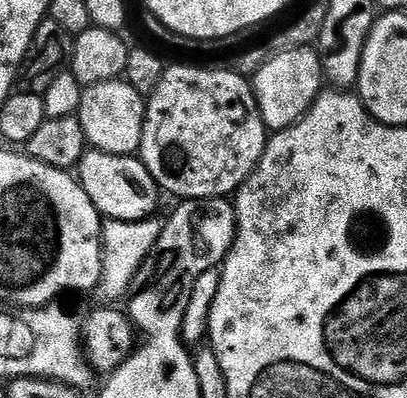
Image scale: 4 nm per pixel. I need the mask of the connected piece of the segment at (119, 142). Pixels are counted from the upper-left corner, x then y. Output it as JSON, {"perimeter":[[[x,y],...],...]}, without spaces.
{"perimeter":[[[124,79],[87,86],[80,100],[78,116],[89,146],[106,151],[110,155],[130,157],[139,154],[145,104],[142,94],[134,91],[134,87],[130,87]]]}

